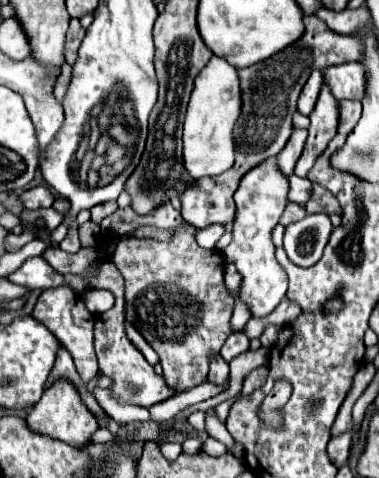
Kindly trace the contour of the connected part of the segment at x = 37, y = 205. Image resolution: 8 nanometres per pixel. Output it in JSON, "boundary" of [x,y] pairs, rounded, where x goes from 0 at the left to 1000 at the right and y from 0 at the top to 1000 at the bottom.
{"boundary":[[[111,387],[63,400],[47,416],[63,429],[63,437],[121,437],[121,433],[137,433],[142,425],[142,408],[132,404],[132,395]]]}

